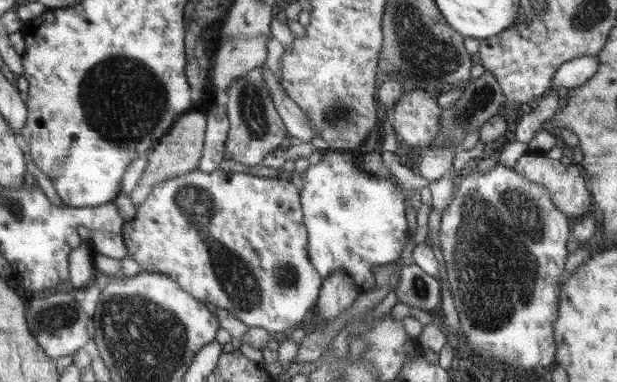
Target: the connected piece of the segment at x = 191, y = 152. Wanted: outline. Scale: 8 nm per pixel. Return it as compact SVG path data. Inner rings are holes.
M199 109L181 114L178 121L173 123L173 128L164 136L164 139L161 139L157 146L152 147L153 154L148 158L148 166L143 177L141 177L142 180L137 184L134 191L128 195L131 203L137 207L143 205L149 195L152 194L151 191L156 183L185 175L197 169L200 163L201 149L204 149L203 135L207 135L207 129L207 115L199 113Z

